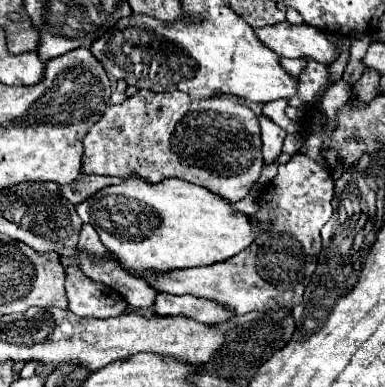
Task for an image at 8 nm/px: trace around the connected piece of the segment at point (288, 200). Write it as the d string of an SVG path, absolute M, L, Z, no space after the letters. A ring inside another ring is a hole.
M295 153L293 161L279 165L275 179L259 195L259 211L253 221L273 221L273 227L257 237L249 249L237 253L229 261L201 267L201 269L171 269L171 271L145 271L143 279L157 293L171 295L195 295L227 305L235 315L249 311L263 311L271 317L287 317L285 305L297 305L303 301L305 287L317 265L321 251L319 229L329 221L333 207L333 177L317 161L303 153Z

